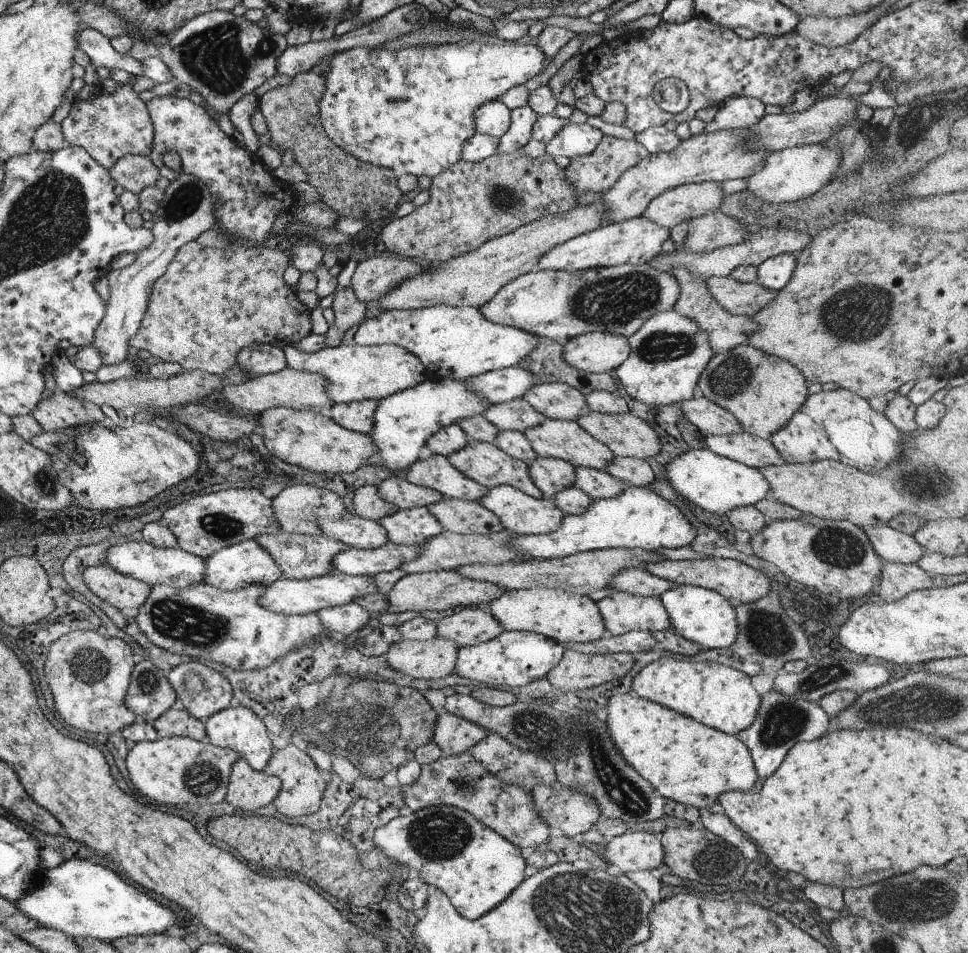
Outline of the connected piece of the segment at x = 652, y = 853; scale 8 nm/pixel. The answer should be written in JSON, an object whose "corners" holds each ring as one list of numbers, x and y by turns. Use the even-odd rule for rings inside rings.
{"corners":[[628,829,605,846,608,867,622,874,636,870,652,871,662,864,664,858,661,840,650,832]]}

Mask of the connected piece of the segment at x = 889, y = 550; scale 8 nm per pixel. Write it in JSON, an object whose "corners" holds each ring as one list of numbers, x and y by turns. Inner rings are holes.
{"corners":[[889,524,867,526,864,532,874,550,888,563,916,564,925,555,925,548,914,536,894,530]]}

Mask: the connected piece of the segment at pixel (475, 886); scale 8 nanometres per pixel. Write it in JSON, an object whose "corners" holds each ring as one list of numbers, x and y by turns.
{"corners":[[448,805,426,807,410,816,393,818,388,824,376,830,374,844,378,850,388,854,389,858,394,858,396,862,408,868,414,868,420,879,427,882,431,889,440,889,446,894,456,912,471,921,504,902,527,876,525,872,527,864,517,846,485,824,478,822,465,810]]}

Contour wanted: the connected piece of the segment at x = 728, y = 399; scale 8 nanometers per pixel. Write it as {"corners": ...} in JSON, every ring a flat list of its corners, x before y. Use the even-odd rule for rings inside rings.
{"corners":[[748,343,714,354,706,365,705,372,700,375,698,386,704,397,732,413,741,422,744,432,768,440,800,410,808,396,808,382,798,368,791,362,766,354]]}

